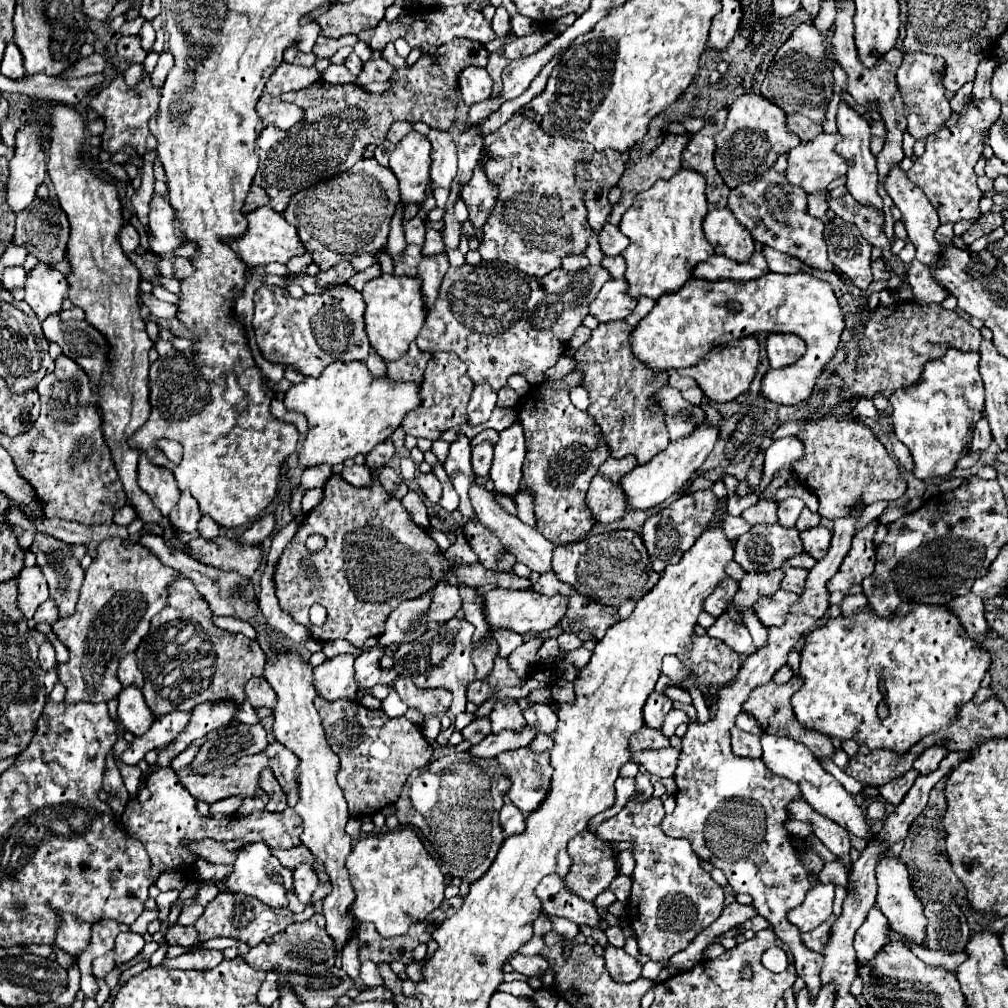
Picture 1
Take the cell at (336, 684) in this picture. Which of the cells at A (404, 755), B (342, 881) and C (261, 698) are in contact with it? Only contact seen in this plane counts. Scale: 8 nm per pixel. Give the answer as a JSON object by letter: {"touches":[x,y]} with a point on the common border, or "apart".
{"A":{"touches":[336,700]},"B":{"touches":[313,681]},"C":"apart"}

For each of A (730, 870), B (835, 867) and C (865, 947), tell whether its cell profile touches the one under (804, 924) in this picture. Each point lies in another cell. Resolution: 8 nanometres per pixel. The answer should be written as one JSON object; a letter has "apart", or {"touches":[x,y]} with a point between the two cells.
{"A":{"touches":[792,908]},"B":{"touches":[828,883]},"C":"apart"}

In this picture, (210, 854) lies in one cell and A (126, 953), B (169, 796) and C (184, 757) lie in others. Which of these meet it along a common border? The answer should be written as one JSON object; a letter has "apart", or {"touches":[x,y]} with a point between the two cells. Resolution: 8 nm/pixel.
{"A":"apart","B":{"touches":[207,838]},"C":"apart"}

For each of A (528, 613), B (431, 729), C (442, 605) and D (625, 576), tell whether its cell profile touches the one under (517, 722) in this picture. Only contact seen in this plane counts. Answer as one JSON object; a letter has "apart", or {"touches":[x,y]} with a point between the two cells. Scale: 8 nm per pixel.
{"A":"apart","B":"apart","C":"apart","D":"apart"}

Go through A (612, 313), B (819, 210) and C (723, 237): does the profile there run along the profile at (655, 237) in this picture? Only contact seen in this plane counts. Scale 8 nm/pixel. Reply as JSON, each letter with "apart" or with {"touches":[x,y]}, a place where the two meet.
{"A":{"touches":[627,289]},"B":"apart","C":{"touches":[704,232]}}

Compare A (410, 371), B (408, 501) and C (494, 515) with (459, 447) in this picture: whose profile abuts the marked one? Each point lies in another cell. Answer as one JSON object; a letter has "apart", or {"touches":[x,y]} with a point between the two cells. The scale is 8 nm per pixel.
{"A":"apart","B":"apart","C":{"touches":[470,500]}}

